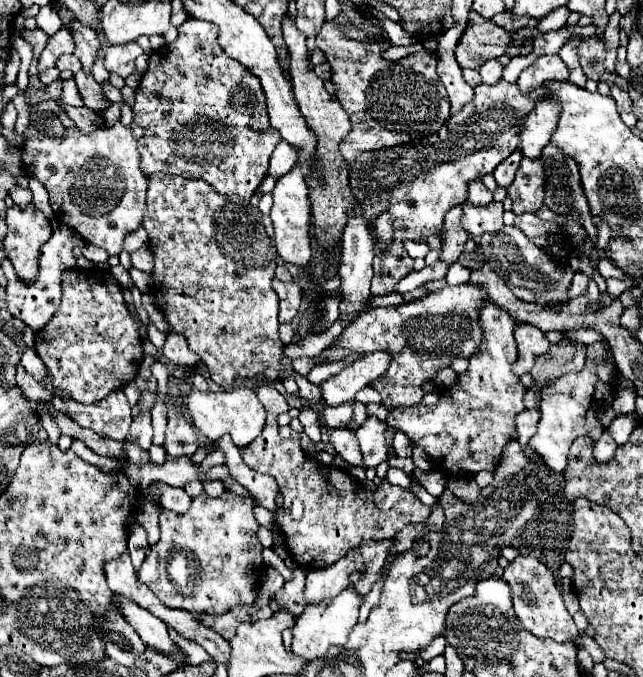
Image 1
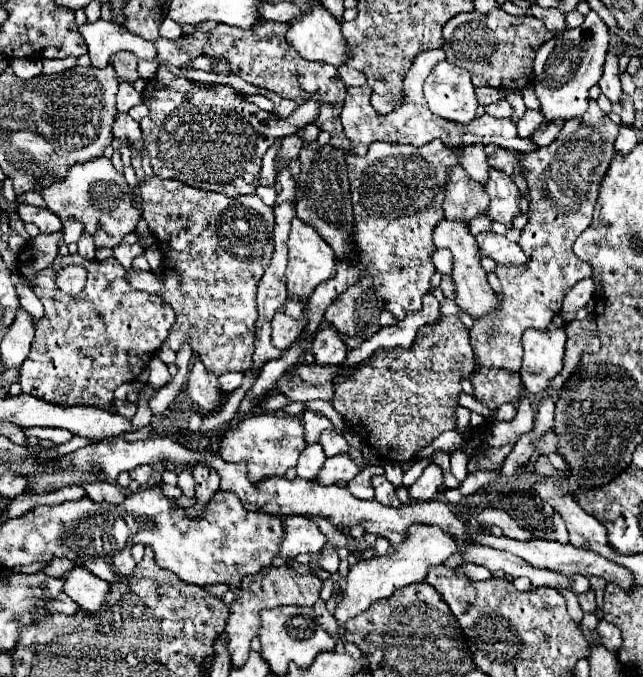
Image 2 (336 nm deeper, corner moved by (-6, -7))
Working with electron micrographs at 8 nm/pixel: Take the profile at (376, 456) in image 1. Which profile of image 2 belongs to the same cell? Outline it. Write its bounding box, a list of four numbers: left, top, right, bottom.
[314,454,362,486]

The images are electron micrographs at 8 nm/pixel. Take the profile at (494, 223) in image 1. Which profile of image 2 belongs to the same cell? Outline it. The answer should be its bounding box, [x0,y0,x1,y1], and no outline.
[442,164,488,222]

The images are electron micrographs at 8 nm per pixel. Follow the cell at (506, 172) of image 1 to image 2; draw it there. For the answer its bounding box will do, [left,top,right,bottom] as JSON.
[532,120,566,146]

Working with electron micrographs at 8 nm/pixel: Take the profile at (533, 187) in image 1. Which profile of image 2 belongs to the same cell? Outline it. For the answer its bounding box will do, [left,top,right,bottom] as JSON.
[484,170,520,224]

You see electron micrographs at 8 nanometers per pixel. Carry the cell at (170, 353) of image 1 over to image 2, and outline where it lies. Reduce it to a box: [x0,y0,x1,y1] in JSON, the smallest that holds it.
[186,360,222,412]

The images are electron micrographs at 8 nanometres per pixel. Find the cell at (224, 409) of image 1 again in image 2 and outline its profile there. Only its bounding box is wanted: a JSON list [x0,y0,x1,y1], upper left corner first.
[220,412,306,484]

